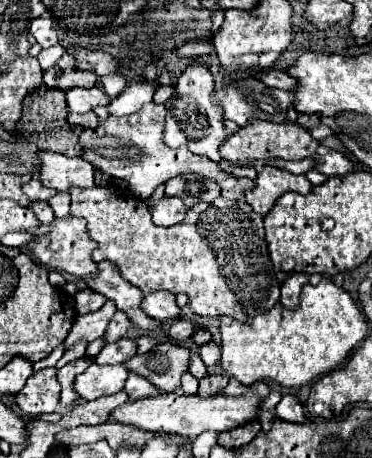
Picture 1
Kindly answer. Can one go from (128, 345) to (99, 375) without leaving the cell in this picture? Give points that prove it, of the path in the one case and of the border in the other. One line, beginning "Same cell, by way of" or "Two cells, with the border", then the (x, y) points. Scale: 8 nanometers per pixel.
Two cells, with the border (94, 361), (97, 364), (100, 364), (101, 366), (124, 364)

